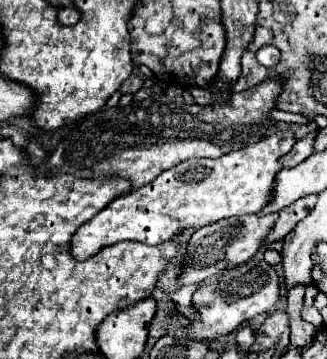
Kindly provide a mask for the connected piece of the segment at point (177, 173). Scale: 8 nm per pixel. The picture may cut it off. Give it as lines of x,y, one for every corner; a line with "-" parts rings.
281,130
269,138
263,138
255,144
249,144
241,150
233,150
229,154
223,154
221,158
193,158
185,160
165,172
161,172
151,184
145,184
137,190
131,190
127,194
117,196
109,206
105,206
99,214
95,214
91,220
79,226
77,234
73,234
71,240
71,254
77,260
85,260
93,254
97,254
101,248
123,242
123,240
137,240
143,244
161,244
169,238
173,238
177,232
193,232
199,230
211,222
217,222
221,218
229,216
239,216
239,214
249,214
249,212
259,212
265,204
271,202
273,198
273,188
275,188
275,176
283,168
281,156
285,156
293,146
295,146
295,132
291,130

